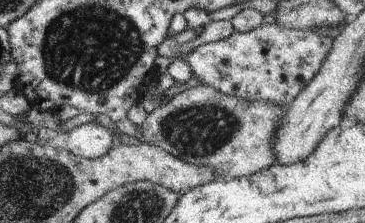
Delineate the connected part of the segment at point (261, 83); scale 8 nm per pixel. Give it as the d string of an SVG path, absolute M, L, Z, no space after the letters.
M261 23L251 31L234 31L226 39L199 45L187 55L187 63L201 85L219 93L243 101L265 101L287 107L319 73L333 43L334 38L319 35L315 29Z

